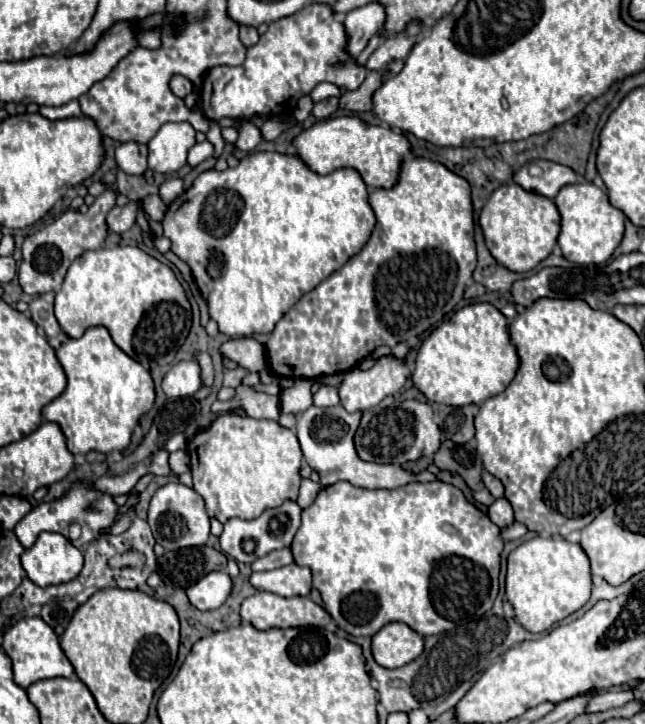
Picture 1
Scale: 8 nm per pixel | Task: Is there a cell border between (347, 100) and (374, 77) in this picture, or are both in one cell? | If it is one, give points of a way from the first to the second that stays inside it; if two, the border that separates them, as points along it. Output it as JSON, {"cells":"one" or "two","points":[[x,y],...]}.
{"cells":"one","points":[[353,98]]}

